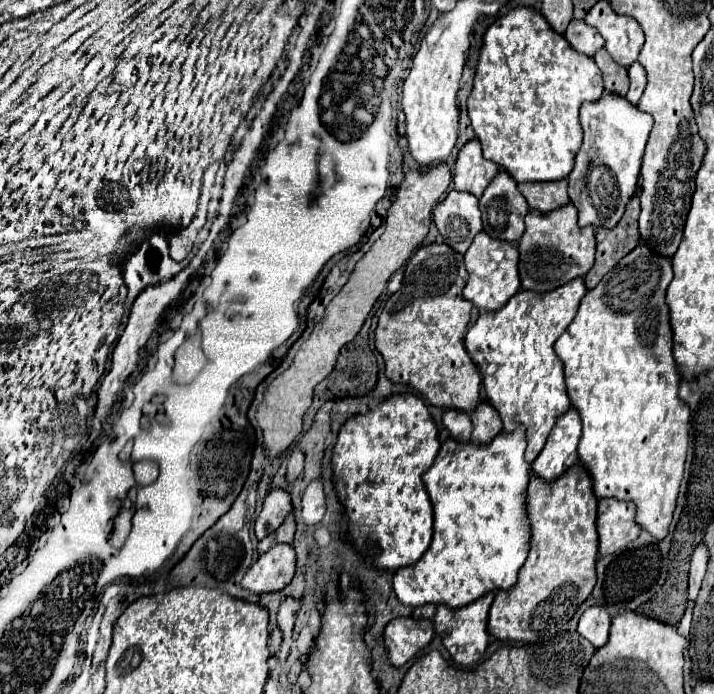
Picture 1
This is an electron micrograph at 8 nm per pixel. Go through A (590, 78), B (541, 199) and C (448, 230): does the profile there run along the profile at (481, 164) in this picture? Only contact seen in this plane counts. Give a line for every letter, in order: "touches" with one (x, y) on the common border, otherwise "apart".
A: touches (485, 157)
B: apart
C: touches (467, 191)

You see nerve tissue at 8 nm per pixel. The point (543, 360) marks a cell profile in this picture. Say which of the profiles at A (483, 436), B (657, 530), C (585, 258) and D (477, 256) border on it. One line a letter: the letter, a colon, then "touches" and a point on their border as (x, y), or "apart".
A: touches (497, 413)
B: touches (559, 357)
C: touches (552, 289)
D: touches (503, 306)

